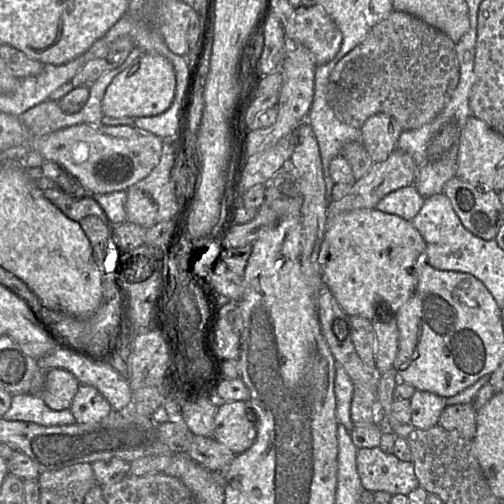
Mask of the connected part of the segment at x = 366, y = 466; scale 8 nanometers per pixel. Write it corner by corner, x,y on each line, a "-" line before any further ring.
379,446
358,449
356,465
366,491
385,491
391,496
408,495
419,487
413,462
402,461
393,453
385,453

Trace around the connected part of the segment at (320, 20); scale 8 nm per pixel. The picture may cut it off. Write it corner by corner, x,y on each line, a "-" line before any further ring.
317,4
297,8
283,28
288,41
292,44
302,44
313,54
316,67
330,62
338,53
342,34
333,19

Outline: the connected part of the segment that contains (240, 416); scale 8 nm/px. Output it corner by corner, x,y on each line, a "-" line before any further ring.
245,401
218,402
213,437
238,455
253,444
256,437
255,415

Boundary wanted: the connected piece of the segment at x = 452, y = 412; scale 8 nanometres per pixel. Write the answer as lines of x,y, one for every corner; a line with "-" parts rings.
472,403
445,406
438,425
473,440
476,435
476,410

